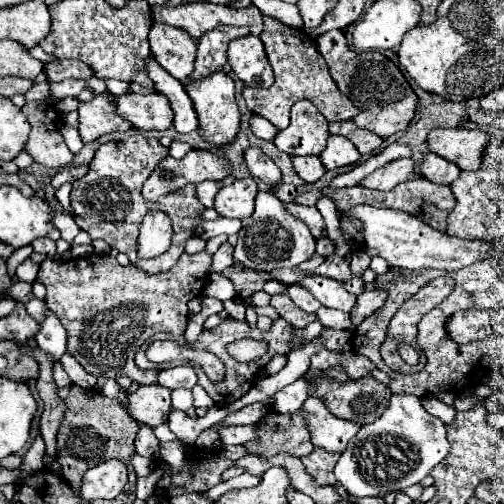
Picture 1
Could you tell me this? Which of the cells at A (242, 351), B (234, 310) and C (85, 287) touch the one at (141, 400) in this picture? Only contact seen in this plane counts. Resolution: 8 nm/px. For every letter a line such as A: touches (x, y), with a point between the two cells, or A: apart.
A: apart
B: apart
C: touches (144, 384)

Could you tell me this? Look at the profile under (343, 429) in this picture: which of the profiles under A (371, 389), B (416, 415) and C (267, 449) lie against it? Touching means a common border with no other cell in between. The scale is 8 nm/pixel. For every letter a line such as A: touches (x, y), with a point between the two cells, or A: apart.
A: touches (343, 418)
B: touches (349, 440)
C: touches (309, 431)

